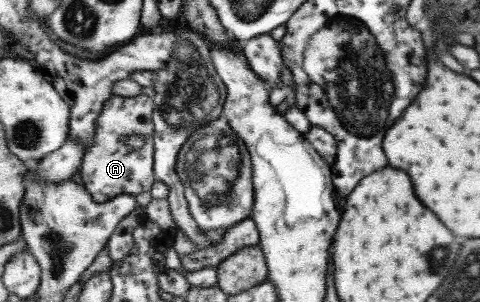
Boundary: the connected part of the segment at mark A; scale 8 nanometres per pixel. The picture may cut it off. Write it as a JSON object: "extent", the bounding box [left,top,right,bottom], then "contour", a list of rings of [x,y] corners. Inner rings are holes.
{"extent":[77,93,156,203],"contour":[[[144,93],[134,97],[113,96],[104,109],[100,112],[99,128],[97,129],[93,146],[86,149],[83,164],[77,176],[79,181],[87,188],[92,198],[97,203],[107,203],[114,200],[121,194],[141,194],[141,192],[151,192],[156,185],[155,173],[155,142],[153,142],[154,122],[153,115],[156,112],[156,102],[154,97]],[[131,134],[144,137],[144,145],[139,149],[129,147],[125,142]]]}

